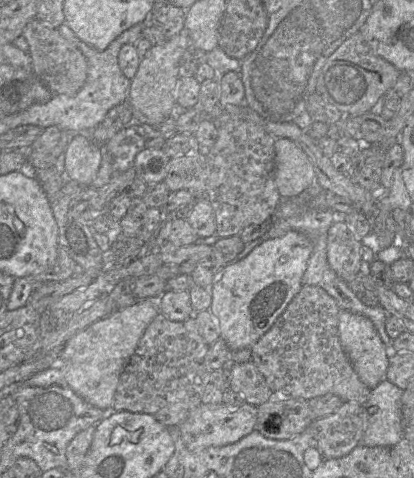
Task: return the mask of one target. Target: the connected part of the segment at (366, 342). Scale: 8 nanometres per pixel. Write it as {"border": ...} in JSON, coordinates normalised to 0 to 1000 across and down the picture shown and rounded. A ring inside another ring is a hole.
{"border":[[[821,649],[816,697],[867,793],[903,814],[930,793],[940,745],[899,672],[877,659]]]}

